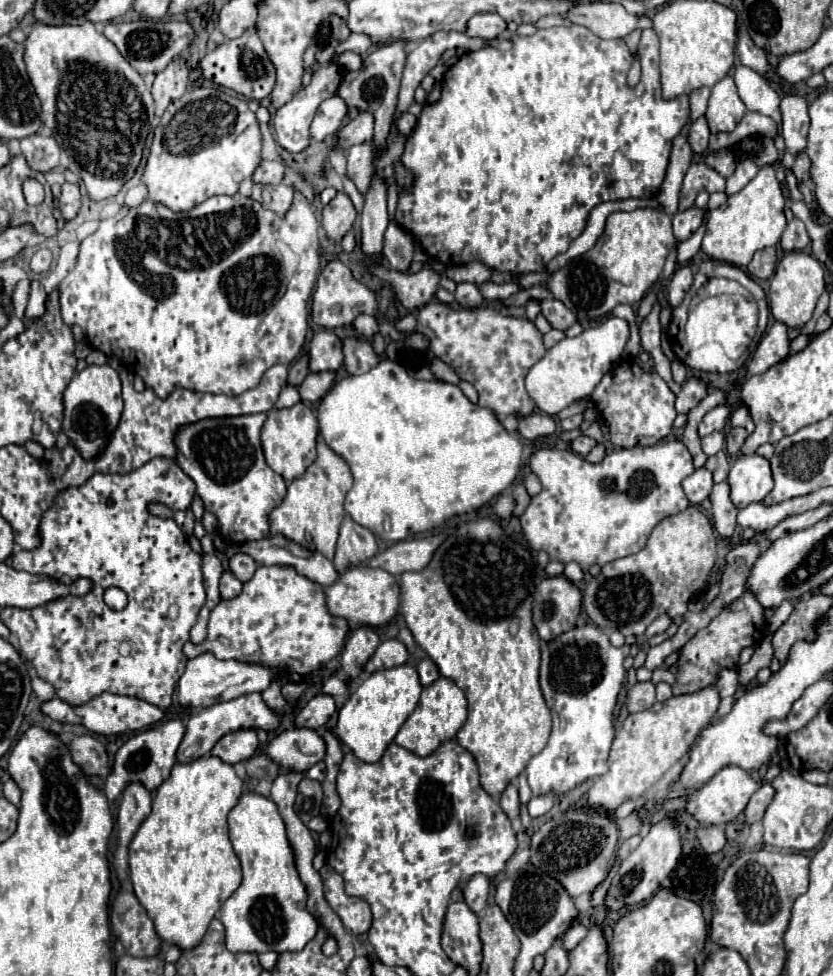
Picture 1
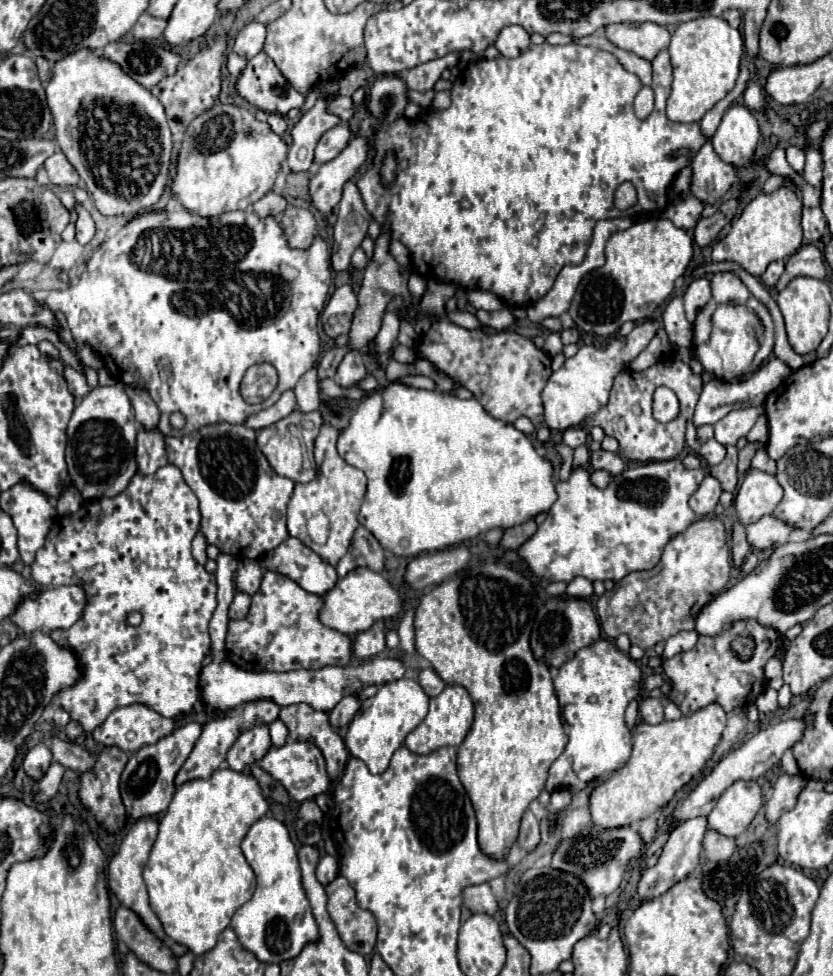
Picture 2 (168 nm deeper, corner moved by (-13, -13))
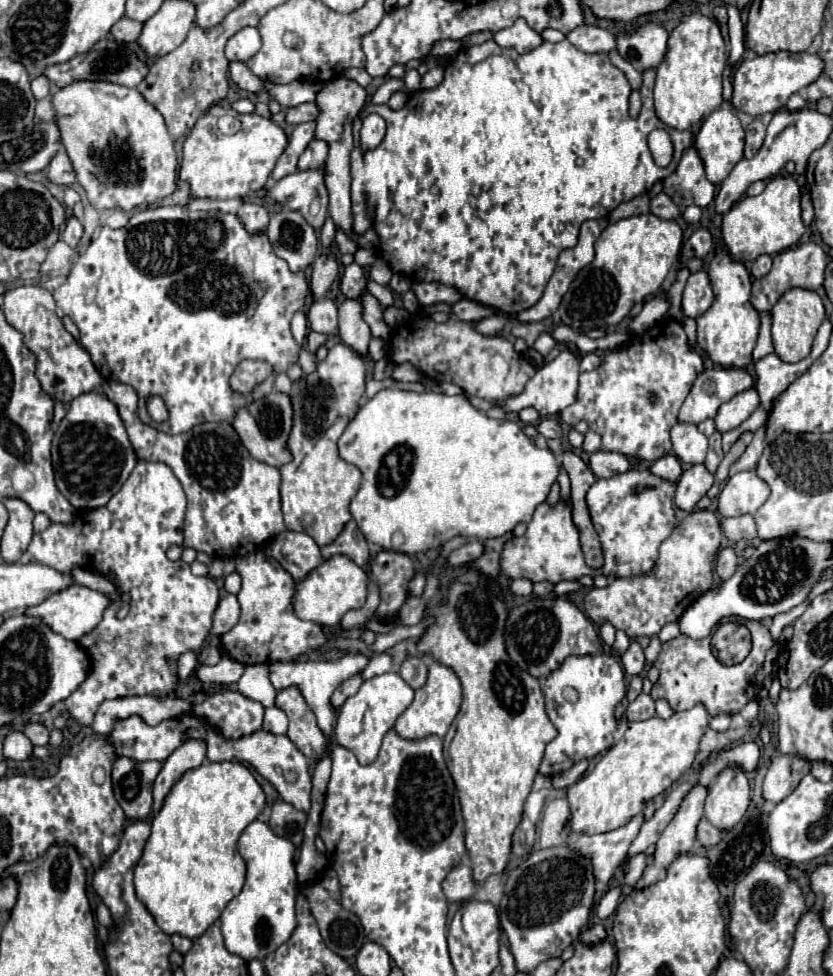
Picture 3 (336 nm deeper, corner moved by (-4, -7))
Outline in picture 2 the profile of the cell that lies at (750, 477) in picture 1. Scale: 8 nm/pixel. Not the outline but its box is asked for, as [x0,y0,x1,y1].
[734,470,782,524]

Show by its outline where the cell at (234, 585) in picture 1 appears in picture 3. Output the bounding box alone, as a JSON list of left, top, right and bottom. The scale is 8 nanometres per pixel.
[211,594,239,636]

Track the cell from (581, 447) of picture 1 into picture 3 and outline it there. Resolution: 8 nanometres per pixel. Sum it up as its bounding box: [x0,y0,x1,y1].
[589,450,631,478]

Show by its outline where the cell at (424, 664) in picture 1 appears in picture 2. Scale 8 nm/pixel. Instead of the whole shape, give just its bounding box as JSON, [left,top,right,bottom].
[420,668,446,696]

